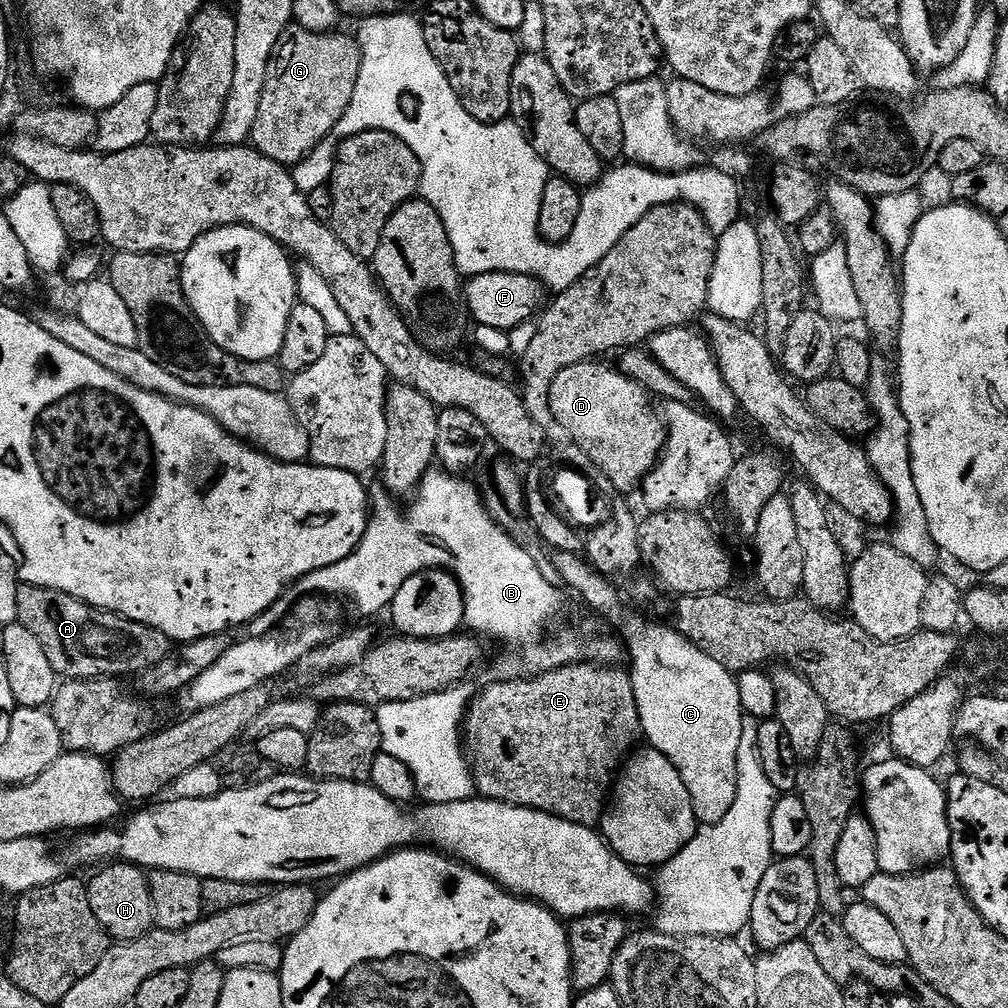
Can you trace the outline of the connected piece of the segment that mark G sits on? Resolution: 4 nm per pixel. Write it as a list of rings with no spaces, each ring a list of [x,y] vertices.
[[[288,27],[282,38],[278,38],[266,70],[266,86],[262,86],[262,102],[258,105],[258,118],[250,137],[251,147],[285,166],[303,164],[321,142],[331,137],[334,126],[338,126],[342,114],[346,114],[354,98],[354,86],[358,86],[359,73],[360,45],[353,37],[351,40],[343,36],[340,30],[311,32],[305,28]]]

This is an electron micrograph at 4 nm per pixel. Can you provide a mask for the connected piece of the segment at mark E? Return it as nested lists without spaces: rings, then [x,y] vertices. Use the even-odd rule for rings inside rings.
[[[568,662],[562,668],[555,668],[549,672],[541,672],[531,678],[517,678],[514,680],[497,679],[497,684],[489,686],[485,692],[477,691],[474,699],[469,703],[462,725],[462,743],[466,755],[472,766],[472,776],[476,780],[476,792],[483,799],[497,800],[503,804],[513,804],[523,808],[533,808],[551,816],[562,818],[566,822],[581,824],[587,828],[599,825],[610,796],[610,789],[614,784],[614,777],[618,769],[625,763],[626,757],[637,747],[636,739],[641,739],[640,715],[634,698],[632,677],[620,666],[597,666],[595,663]]]

